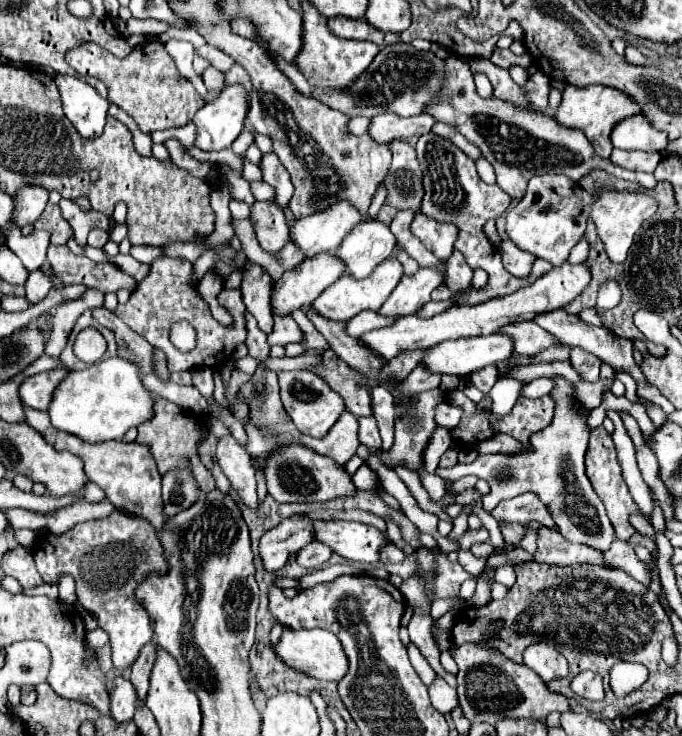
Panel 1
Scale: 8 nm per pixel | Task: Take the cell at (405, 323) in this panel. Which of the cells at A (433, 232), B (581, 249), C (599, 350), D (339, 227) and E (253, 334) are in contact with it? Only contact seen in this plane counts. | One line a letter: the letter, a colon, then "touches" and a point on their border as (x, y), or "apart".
A: apart
B: touches (575, 263)
C: touches (549, 312)
D: apart
E: apart

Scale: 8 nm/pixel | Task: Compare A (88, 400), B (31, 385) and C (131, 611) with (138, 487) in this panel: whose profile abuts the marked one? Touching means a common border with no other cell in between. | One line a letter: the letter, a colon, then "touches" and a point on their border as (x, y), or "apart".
A: touches (76, 435)
B: touches (34, 408)
C: touches (140, 518)

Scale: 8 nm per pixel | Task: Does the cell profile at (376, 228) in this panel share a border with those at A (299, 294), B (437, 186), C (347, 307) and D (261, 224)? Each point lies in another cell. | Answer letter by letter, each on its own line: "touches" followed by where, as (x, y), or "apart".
A: touches (341, 260)
B: apart
C: touches (371, 272)
D: apart

